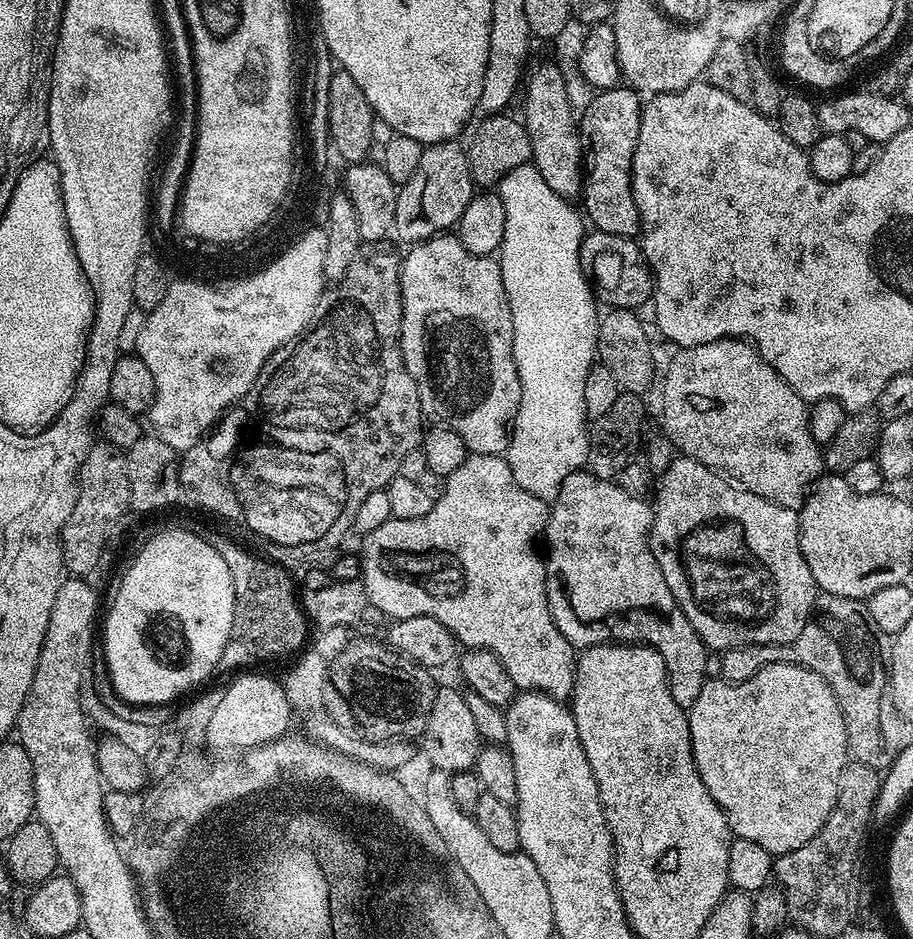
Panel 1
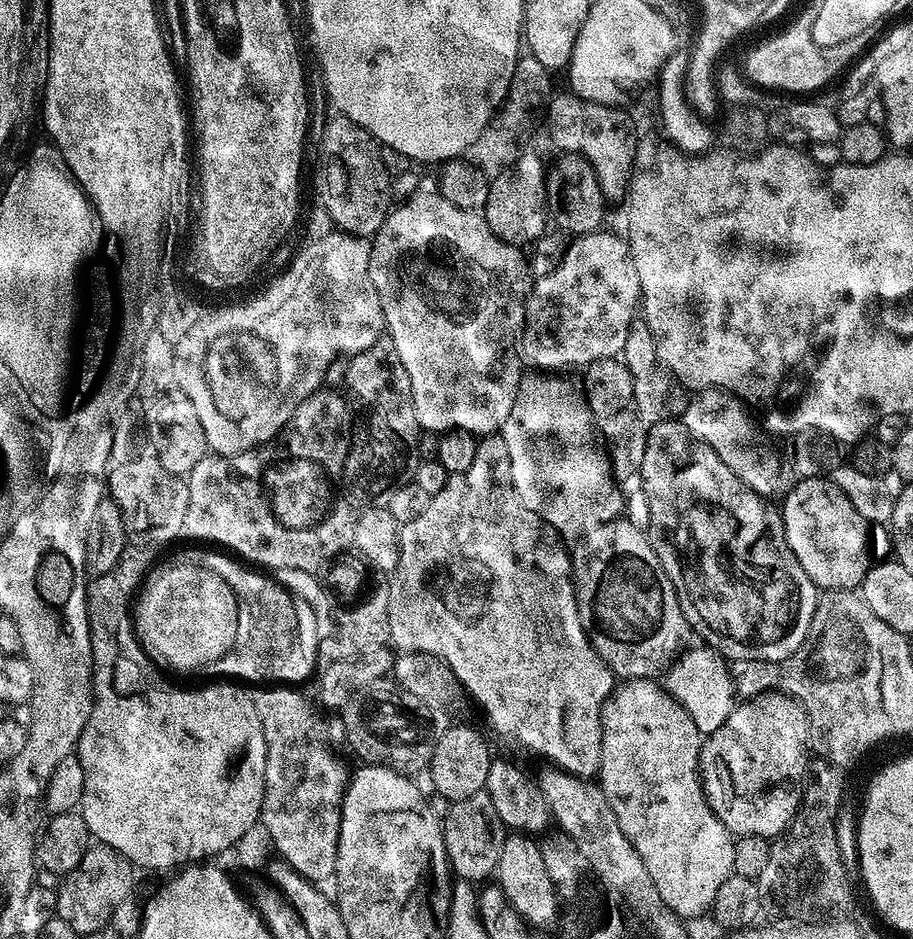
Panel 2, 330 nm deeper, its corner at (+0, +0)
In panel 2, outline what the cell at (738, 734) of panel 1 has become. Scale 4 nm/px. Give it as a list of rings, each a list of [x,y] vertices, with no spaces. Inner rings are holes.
[[[772,690],[762,696],[751,697],[747,702],[737,703],[733,708],[730,718],[718,726],[718,730],[707,733],[700,745],[700,778],[704,781],[704,793],[708,796],[708,805],[714,810],[716,817],[723,822],[726,830],[731,832],[733,837],[737,836],[766,836],[775,838],[787,828],[792,817],[800,805],[802,795],[802,781],[806,771],[806,759],[804,760],[804,748],[806,752],[806,728],[802,721],[805,719],[803,708],[792,699],[791,696],[781,694]]]

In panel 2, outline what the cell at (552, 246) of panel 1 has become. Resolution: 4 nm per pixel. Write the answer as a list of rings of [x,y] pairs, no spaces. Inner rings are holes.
[[[560,374],[528,375],[521,379],[514,410],[502,429],[510,450],[512,485],[526,510],[534,510],[561,537],[580,538],[623,513],[621,485],[612,474],[583,391]]]

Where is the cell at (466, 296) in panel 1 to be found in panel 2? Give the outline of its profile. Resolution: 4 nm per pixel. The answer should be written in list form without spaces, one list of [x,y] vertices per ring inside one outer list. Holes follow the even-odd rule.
[[[427,174],[421,175],[414,194],[403,197],[403,199],[389,211],[388,216],[382,222],[382,226],[376,231],[375,236],[371,237],[370,243],[372,246],[370,250],[370,282],[374,282],[374,290],[378,290],[378,298],[382,302],[387,339],[394,342],[394,350],[398,350],[398,358],[402,358],[402,366],[406,366],[406,374],[410,374],[410,390],[414,398],[414,414],[418,418],[421,429],[425,432],[443,434],[457,428],[458,430],[472,432],[478,438],[499,433],[501,429],[503,429],[506,418],[510,418],[510,410],[514,410],[514,398],[518,394],[518,386],[522,379],[522,371],[520,372],[520,368],[522,369],[522,361],[518,351],[518,341],[521,332],[524,331],[524,308],[528,304],[528,295],[532,293],[532,285],[534,283],[532,271],[528,269],[527,255],[525,255],[517,245],[507,244],[502,238],[498,238],[498,234],[494,234],[494,230],[490,230],[490,226],[484,221],[484,217],[481,213],[462,210],[462,206],[454,206],[454,202],[450,202],[450,198],[446,198],[446,194],[442,194],[439,179],[437,179],[435,175],[427,176]]]

